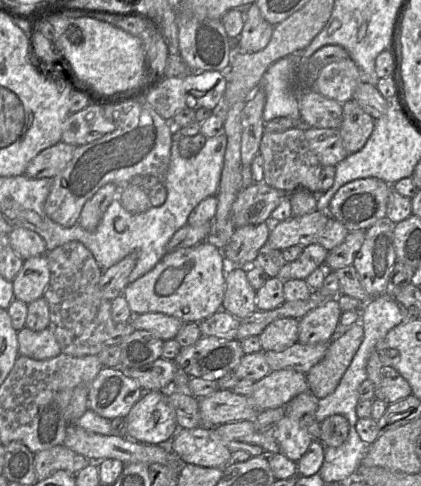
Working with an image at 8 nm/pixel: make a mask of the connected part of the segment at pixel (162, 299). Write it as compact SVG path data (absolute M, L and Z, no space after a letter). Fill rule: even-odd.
M205 240L193 247L167 252L152 270L134 282L128 283L123 296L133 315L158 312L176 317L183 323L199 323L222 308L228 267L229 265L219 246L212 240ZM187 262L193 262L189 269L185 268Z

